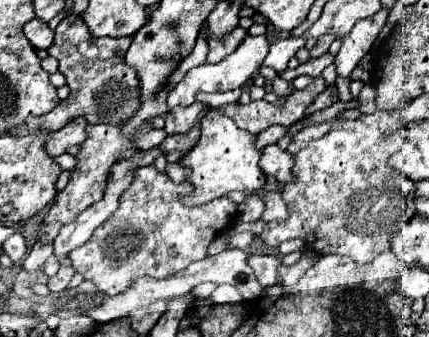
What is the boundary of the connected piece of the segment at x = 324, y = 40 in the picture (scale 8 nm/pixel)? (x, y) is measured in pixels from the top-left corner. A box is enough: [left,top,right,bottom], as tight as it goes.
[309,35,335,57]

